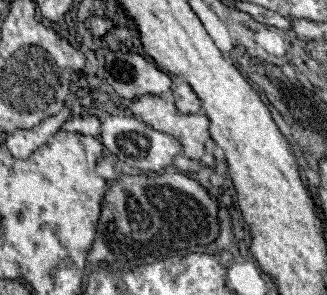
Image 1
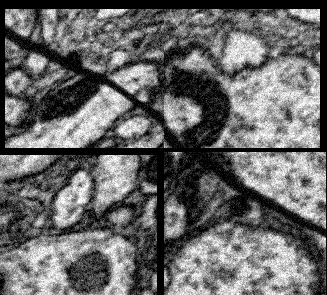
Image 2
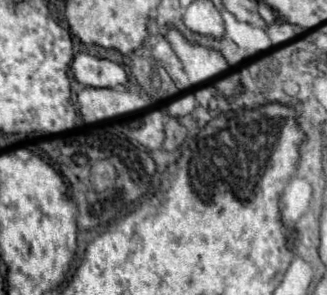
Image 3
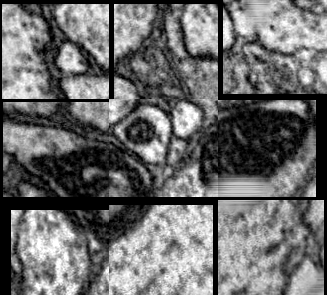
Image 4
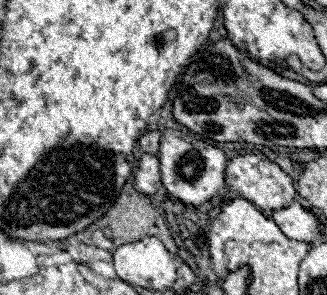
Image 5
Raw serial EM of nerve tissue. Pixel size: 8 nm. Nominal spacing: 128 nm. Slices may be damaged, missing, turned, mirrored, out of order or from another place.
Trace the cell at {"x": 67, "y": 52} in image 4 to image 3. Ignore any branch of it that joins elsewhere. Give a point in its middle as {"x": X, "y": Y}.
{"x": 87, "y": 69}

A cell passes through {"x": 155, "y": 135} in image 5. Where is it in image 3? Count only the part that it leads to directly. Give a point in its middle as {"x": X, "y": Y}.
{"x": 175, "y": 130}

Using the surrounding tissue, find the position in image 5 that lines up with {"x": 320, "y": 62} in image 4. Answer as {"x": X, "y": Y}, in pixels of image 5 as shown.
{"x": 33, "y": 260}

